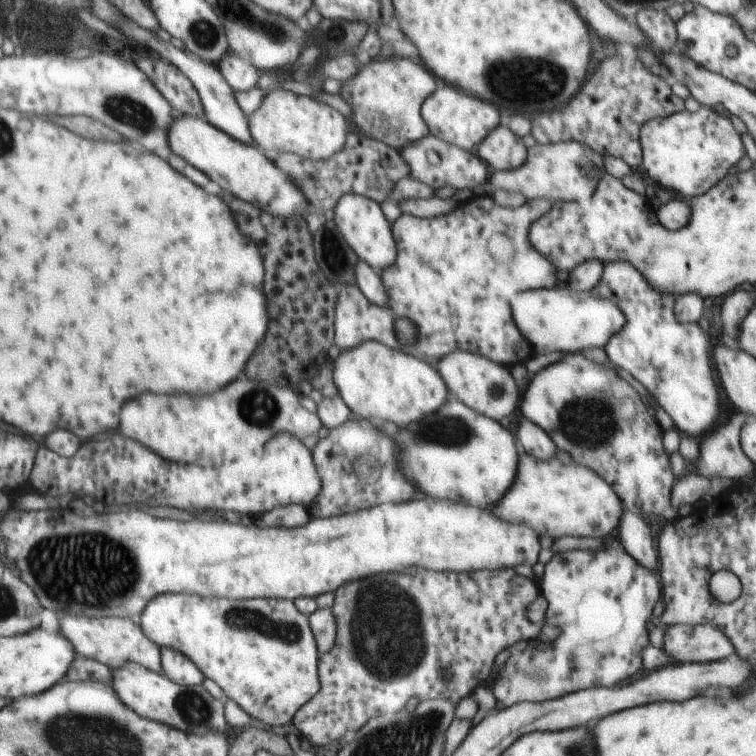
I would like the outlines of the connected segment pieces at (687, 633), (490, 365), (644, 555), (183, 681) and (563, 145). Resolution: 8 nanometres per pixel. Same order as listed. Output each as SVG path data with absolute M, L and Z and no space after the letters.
M671 625L664 634L662 650L674 658L674 662L716 662L734 656L732 642L718 627Z
M452 352L446 358L434 364L438 368L438 374L446 380L446 388L449 394L454 394L459 402L470 406L482 416L502 420L510 416L518 406L518 386L514 378L510 376L510 369L500 362L492 362L485 355L476 356L470 352Z
M628 510L622 512L624 516L618 522L618 538L624 546L624 550L636 559L642 566L652 570L656 574L660 563L659 552L654 549L654 540L649 521L642 520L642 516L632 514Z
M165 647L161 649L161 652L162 672L172 682L180 686L198 686L206 681L204 674L198 670L198 666L184 654Z
M574 139L546 146L537 144L528 149L528 158L523 166L512 171L497 171L492 174L490 186L506 192L520 192L526 201L530 202L536 198L546 198L548 203L552 200L570 202L574 200L574 196L580 200L580 196L586 196L586 192L592 194L596 182L600 180L602 165L602 155Z

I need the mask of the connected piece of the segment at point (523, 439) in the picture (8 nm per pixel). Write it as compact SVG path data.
M522 420L520 426L518 426L518 432L516 432L516 438L518 438L518 444L530 454L534 456L536 460L550 460L557 455L557 447L550 436L532 424L532 420Z

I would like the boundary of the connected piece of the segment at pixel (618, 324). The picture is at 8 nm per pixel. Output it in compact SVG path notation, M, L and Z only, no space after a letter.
M556 286L552 290L528 290L520 292L510 300L518 330L526 340L534 344L536 354L552 354L552 352L582 352L586 348L602 348L610 342L614 334L624 330L624 312L622 306L614 306L608 300L598 300L594 294L568 294L566 288Z

